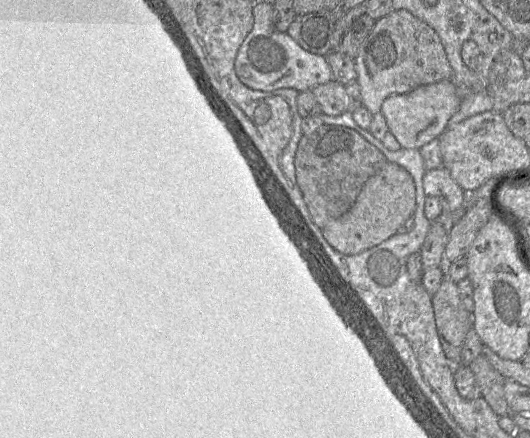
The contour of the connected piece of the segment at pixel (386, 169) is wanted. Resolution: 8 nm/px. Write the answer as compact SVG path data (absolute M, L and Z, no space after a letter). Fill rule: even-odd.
M396 163L385 166L364 184L352 207L323 228L328 243L338 252L356 255L389 239L416 210L416 188L412 176Z

